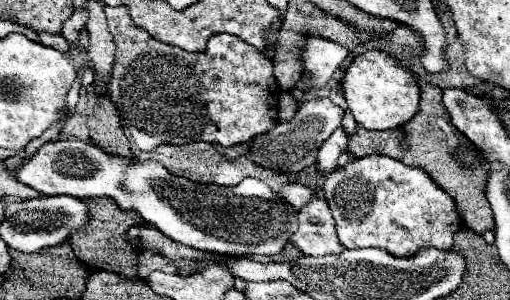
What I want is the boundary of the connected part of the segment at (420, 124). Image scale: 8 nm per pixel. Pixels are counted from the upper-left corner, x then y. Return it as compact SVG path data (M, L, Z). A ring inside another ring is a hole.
M419 78L421 88L421 102L419 112L409 120L407 124L395 128L395 130L383 130L383 132L371 132L357 128L355 136L349 136L349 152L353 152L357 158L369 156L369 154L383 154L395 160L401 160L407 166L421 168L435 180L437 186L441 186L451 198L455 198L455 206L459 210L461 220L465 226L475 230L477 234L483 234L485 230L493 230L493 212L487 204L485 196L485 184L487 184L487 158L483 158L483 152L475 148L453 124L447 116L447 110L443 108L441 100L441 88L425 82Z

